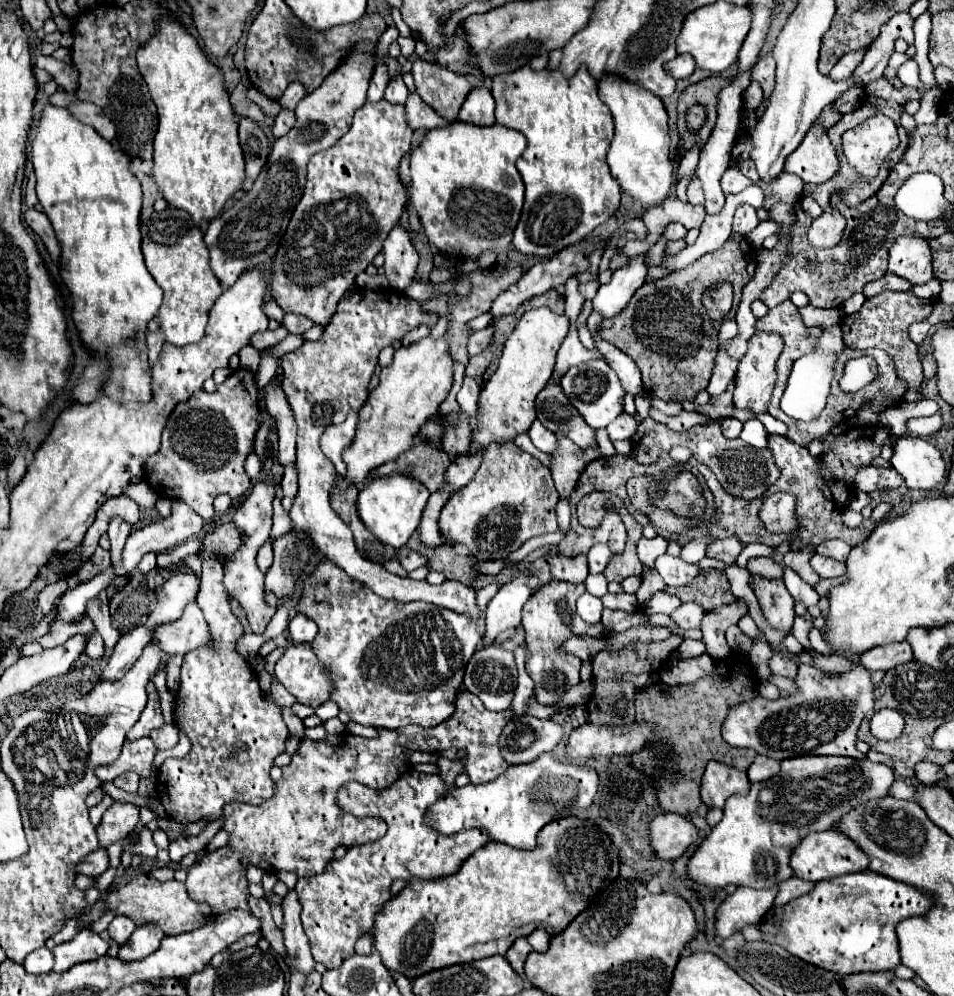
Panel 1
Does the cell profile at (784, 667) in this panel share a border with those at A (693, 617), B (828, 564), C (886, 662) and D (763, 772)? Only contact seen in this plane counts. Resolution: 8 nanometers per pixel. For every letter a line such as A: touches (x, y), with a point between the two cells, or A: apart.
A: apart
B: apart
C: apart
D: apart

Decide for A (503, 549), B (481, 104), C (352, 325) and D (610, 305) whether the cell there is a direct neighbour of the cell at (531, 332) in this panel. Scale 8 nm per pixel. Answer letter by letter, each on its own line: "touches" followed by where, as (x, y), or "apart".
A: touches (498, 441)
B: apart
C: apart
D: apart

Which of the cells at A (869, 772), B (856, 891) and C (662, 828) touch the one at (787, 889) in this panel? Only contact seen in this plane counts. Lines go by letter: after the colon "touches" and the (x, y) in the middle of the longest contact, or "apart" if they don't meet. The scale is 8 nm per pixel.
A: touches (784, 880)
B: touches (795, 897)
C: apart

